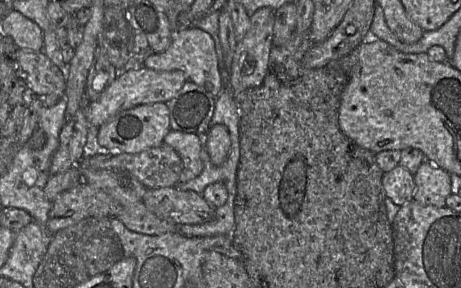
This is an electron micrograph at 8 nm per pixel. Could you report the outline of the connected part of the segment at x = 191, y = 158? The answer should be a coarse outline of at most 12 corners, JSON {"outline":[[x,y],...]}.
{"outline":[[171,130],[175,149],[183,170],[178,184],[202,172],[202,136]]}

